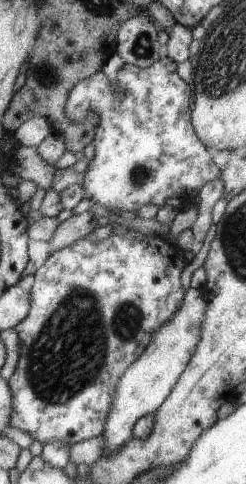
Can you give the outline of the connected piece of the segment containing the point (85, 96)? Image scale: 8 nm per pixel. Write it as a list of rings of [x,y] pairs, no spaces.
[[[163,54],[145,69],[123,63],[116,73],[115,83],[123,89],[123,97],[119,101],[115,101],[111,82],[101,71],[77,82],[65,101],[64,110],[73,119],[81,120],[87,113],[97,114],[98,117],[91,141],[95,154],[82,173],[83,198],[121,213],[136,212],[143,205],[159,205],[161,208],[169,197],[175,197],[175,201],[180,201],[181,197],[191,197],[193,191],[197,193],[199,187],[212,182],[213,177],[219,175],[219,169],[213,165],[205,145],[197,139],[196,130],[189,123],[189,113],[192,113],[189,107],[191,89],[177,77],[172,59]]]

